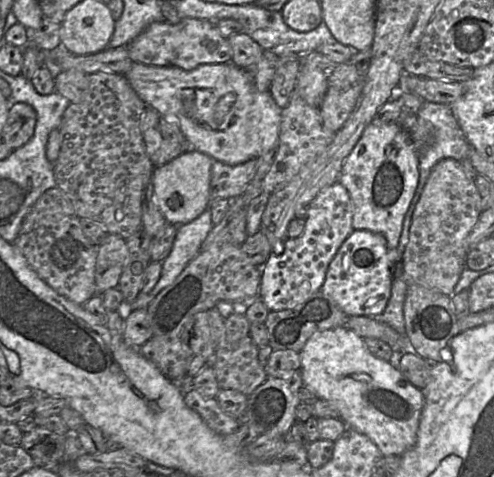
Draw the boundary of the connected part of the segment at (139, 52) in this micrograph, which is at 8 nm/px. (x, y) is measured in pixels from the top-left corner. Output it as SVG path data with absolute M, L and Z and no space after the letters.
M182 18L177 24L166 21L151 23L128 45L128 54L134 63L160 67L178 67L191 71L203 64L221 64L231 61L233 50L228 38L222 36L215 22Z

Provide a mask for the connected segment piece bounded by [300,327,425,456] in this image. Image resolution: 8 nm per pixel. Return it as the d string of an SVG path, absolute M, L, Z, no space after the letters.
M337 327L315 333L300 352L301 371L304 384L319 397L334 403L340 419L347 428L352 428L367 437L378 447L384 456L402 456L415 446L418 428L425 406L423 391L412 385L390 362L373 356L362 337L348 327Z

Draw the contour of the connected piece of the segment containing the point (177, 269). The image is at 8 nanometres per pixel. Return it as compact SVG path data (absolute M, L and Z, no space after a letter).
M211 209L205 210L190 223L178 226L172 249L167 258L162 261L161 275L153 290L148 294L140 292L126 309L121 310L131 312L136 309L147 309L157 294L172 284L200 252L201 246L213 226Z

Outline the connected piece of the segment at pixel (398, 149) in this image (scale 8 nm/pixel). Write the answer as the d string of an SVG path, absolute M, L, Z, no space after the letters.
M375 117L344 162L339 180L353 203L353 229L382 234L388 249L397 251L404 218L416 193L419 176L419 154L408 133L398 122L385 123Z

